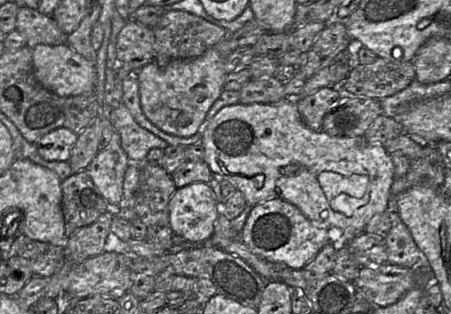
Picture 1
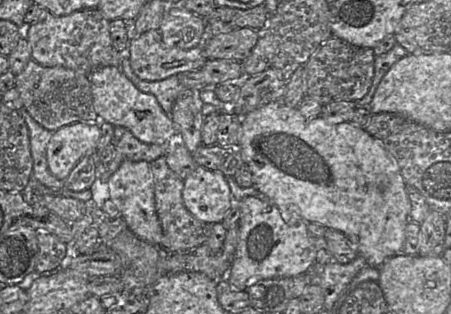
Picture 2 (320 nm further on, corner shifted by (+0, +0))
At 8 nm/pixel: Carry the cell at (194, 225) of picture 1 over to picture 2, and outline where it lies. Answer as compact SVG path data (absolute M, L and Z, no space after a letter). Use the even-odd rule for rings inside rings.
M199 165L184 180L183 202L195 218L207 224L222 222L236 204L227 177Z

